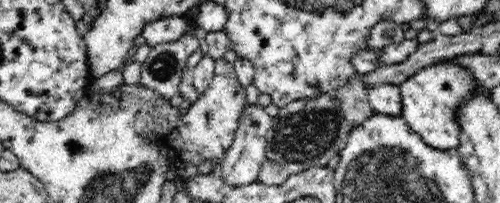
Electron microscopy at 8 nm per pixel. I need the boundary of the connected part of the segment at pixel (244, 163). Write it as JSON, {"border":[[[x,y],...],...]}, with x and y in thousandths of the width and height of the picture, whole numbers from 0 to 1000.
{"border":[[[494,507],[482,571],[482,606],[470,650],[460,729],[450,749],[448,778],[434,833],[444,892],[456,916],[478,921],[516,892],[524,803],[532,788],[532,660],[540,631],[542,581],[528,547],[528,522]]]}

